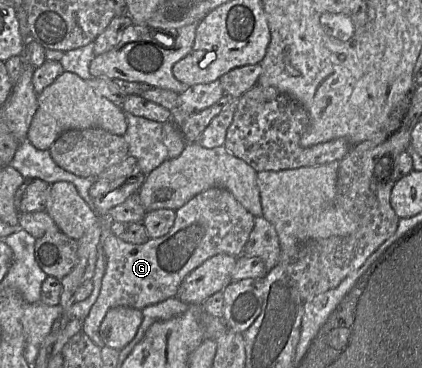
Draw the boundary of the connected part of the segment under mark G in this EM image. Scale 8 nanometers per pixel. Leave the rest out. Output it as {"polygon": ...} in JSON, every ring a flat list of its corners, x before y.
{"polygon":[[212,187,197,194,175,212,175,221,170,231,162,237,149,238,143,244,125,242,112,232,102,241,101,235,101,249,106,257,106,269,98,298,82,326,82,331,100,348,105,345,100,336,100,324,111,308,126,306,143,310,147,306,175,297,185,277,207,259,217,254,240,257,254,227,254,216,228,190,220,187]]}

